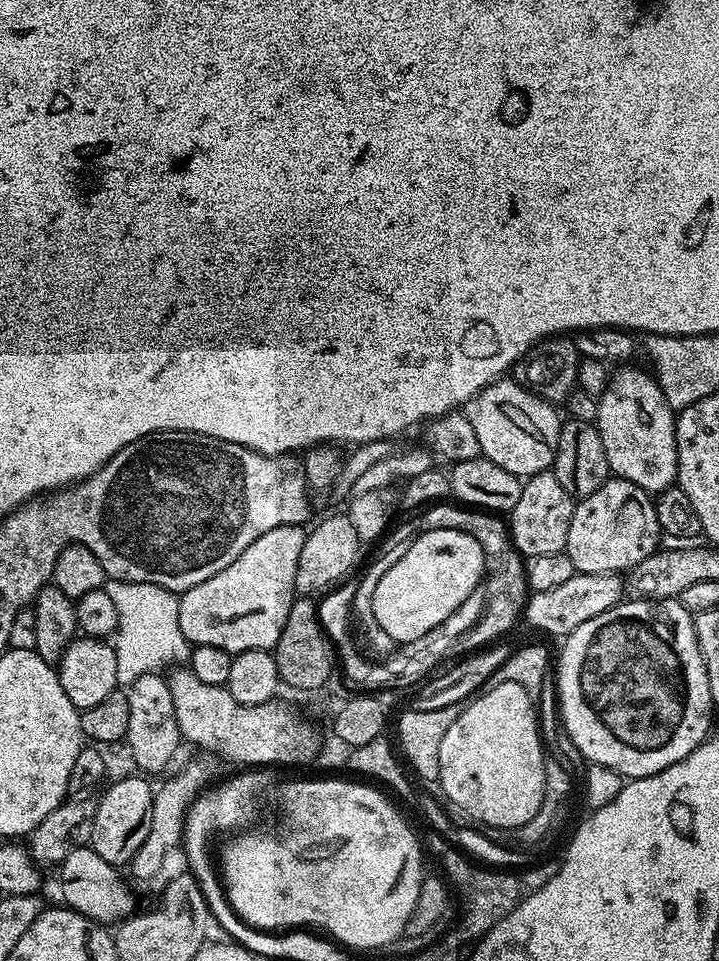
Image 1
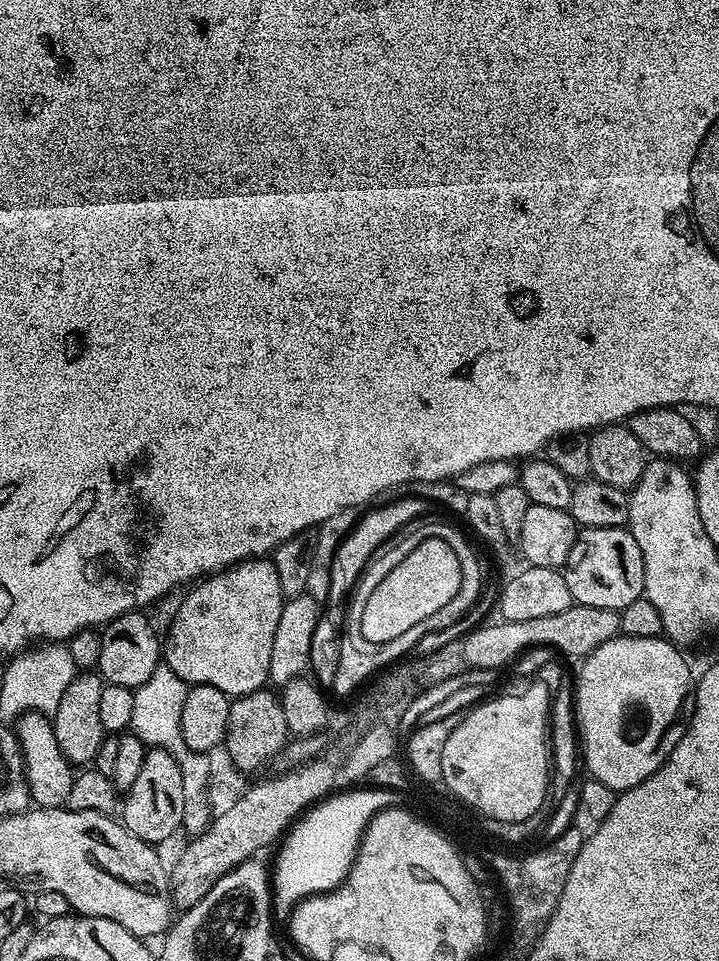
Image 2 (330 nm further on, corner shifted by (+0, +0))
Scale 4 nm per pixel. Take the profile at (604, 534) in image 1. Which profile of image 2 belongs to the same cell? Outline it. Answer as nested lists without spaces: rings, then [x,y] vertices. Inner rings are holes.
[[[624,526],[580,528],[562,571],[566,586],[570,586],[570,594],[577,604],[619,612],[644,596],[642,550],[638,550],[634,534]]]

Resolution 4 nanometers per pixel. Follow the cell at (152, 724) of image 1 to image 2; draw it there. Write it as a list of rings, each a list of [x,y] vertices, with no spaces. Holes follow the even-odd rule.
[[[149,747],[142,759],[142,771],[134,781],[134,786],[126,790],[125,798],[122,800],[122,823],[129,828],[138,838],[142,838],[147,844],[160,846],[163,840],[168,840],[177,831],[181,831],[184,822],[184,795],[182,794],[182,770],[178,768],[178,762],[164,748]]]

